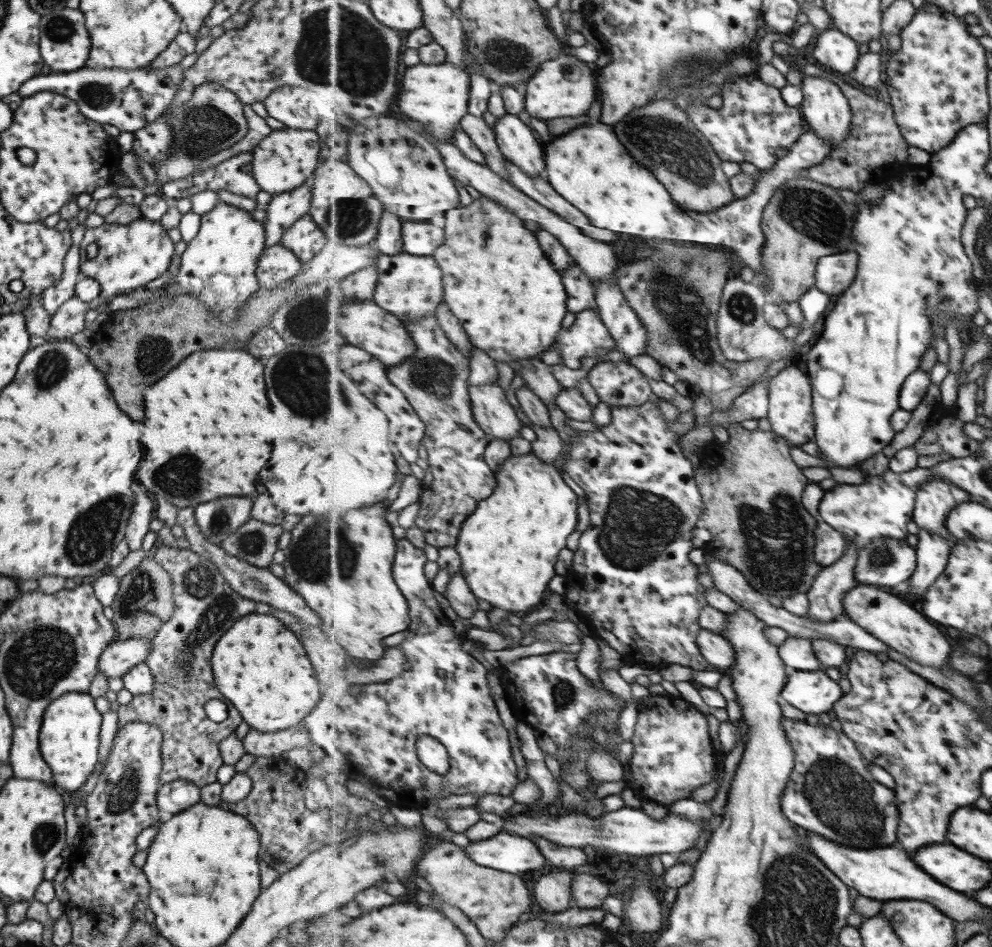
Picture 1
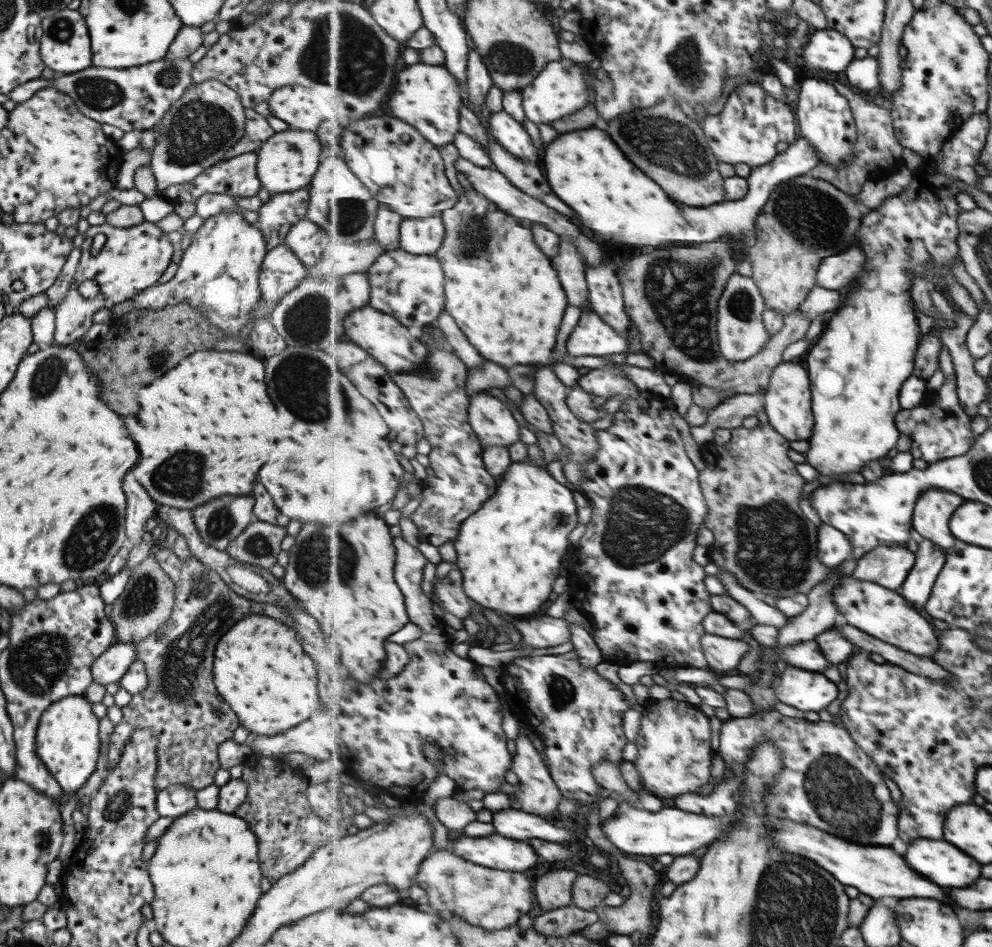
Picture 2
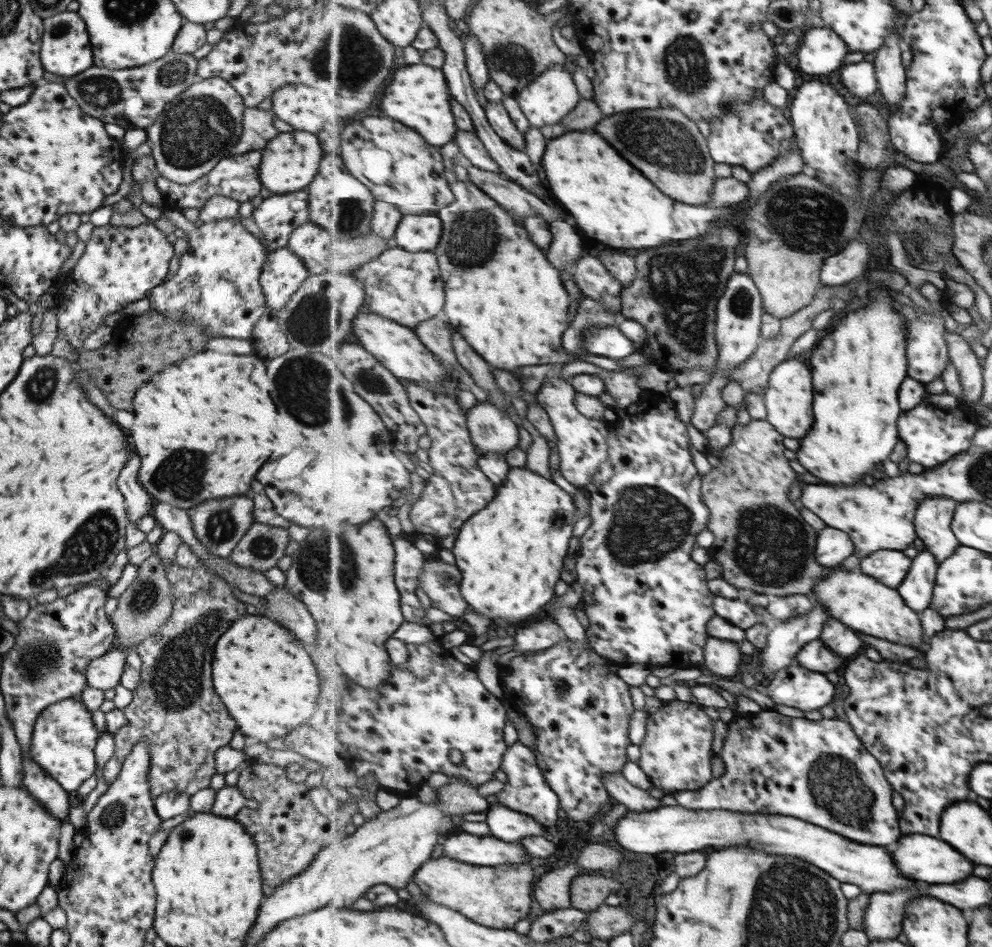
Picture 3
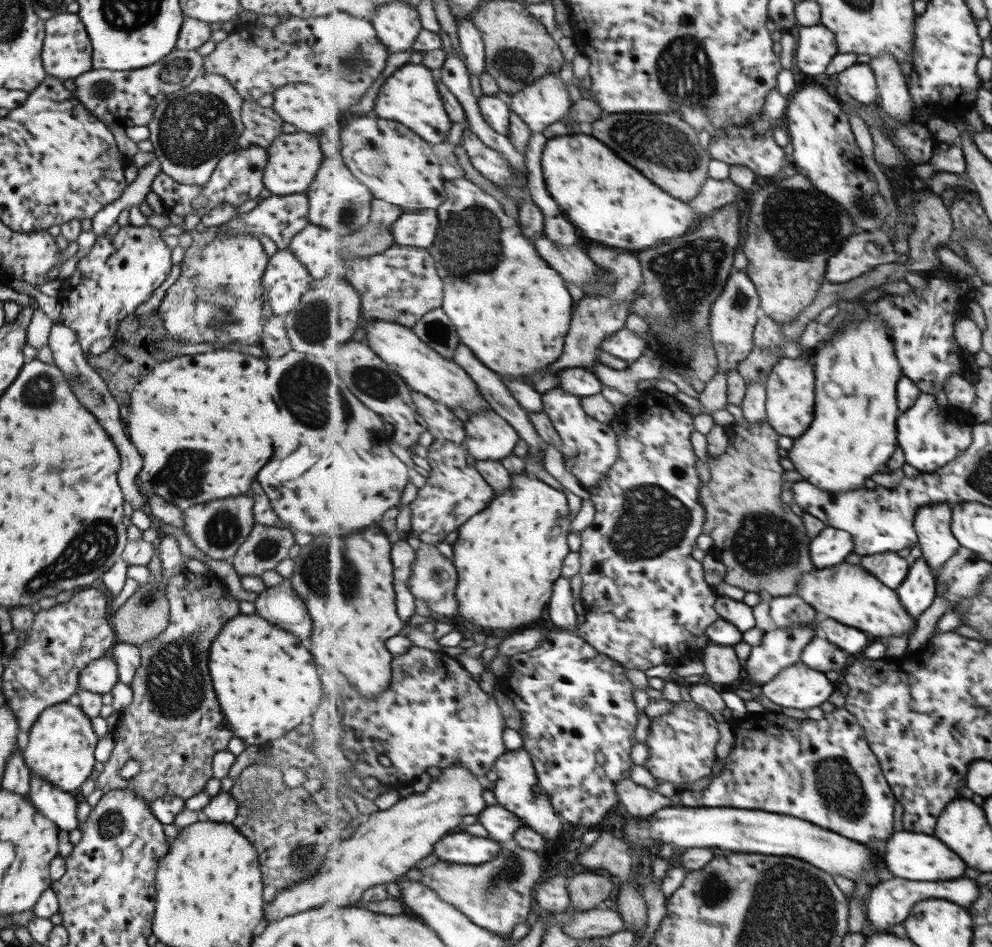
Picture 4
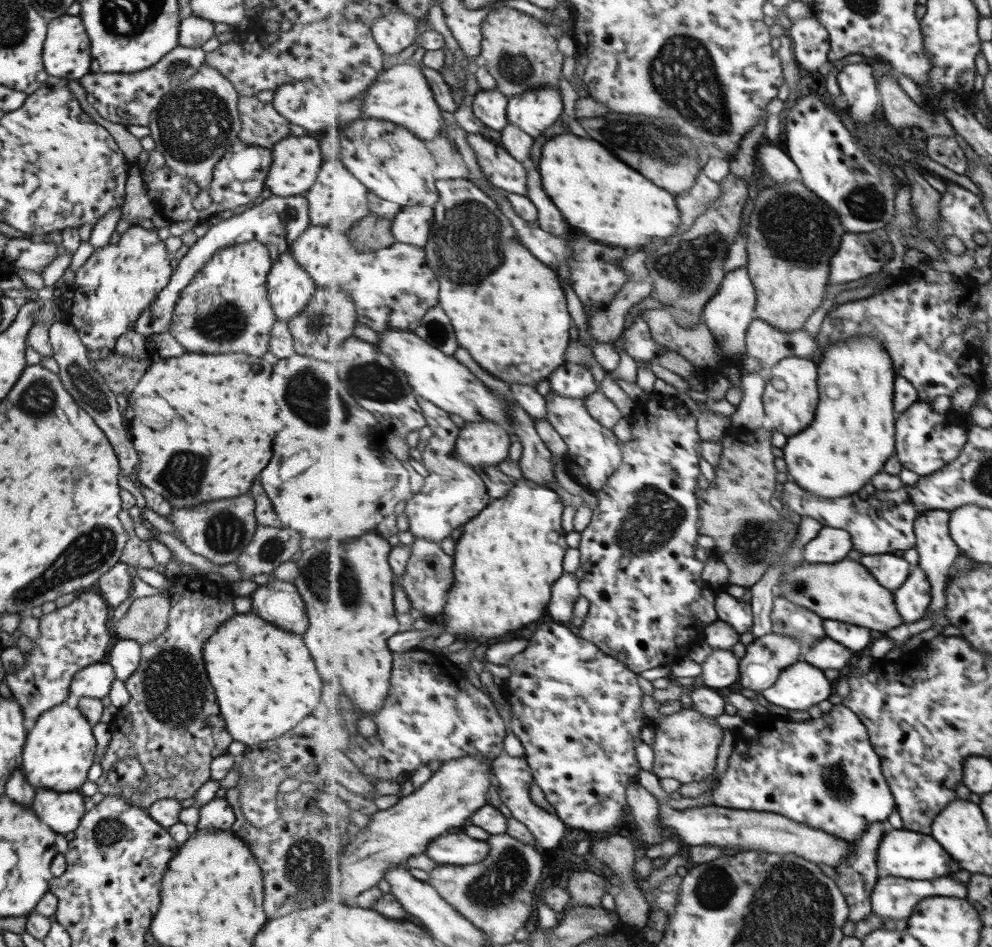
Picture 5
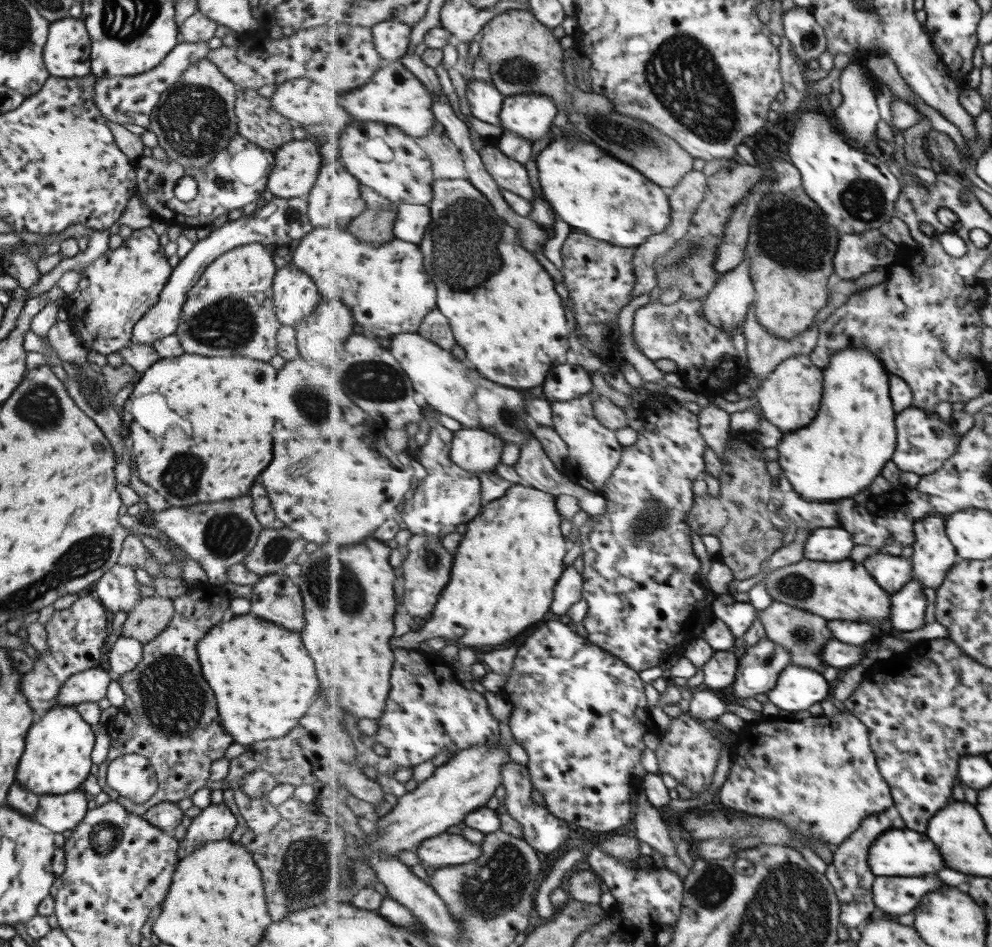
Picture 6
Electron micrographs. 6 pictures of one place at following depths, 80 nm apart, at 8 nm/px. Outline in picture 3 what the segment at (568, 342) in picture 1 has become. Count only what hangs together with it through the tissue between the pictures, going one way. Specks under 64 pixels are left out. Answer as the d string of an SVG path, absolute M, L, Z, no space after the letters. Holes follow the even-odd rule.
M593 325L590 331L584 338L584 348L597 356L606 356L607 358L614 359L615 361L623 358L627 358L631 353L641 352L641 350L635 351L635 346L632 345L631 340L619 331L619 328L605 325Z

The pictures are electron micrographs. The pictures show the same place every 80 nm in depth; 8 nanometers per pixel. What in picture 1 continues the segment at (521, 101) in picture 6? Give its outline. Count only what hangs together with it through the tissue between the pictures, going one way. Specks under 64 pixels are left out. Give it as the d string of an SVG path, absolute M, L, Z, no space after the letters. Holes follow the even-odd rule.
M563 55L545 62L536 72L535 78L527 82L525 92L526 110L531 117L551 121L556 118L577 117L587 114L597 100L597 82L594 68L573 55Z

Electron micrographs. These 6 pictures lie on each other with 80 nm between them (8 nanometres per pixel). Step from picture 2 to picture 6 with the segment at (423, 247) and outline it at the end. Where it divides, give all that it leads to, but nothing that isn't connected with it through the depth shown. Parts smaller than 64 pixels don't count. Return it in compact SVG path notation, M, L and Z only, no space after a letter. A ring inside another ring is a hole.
M400 203L398 207L394 235L399 240L421 244L425 232L428 232L429 226L433 223L430 205Z

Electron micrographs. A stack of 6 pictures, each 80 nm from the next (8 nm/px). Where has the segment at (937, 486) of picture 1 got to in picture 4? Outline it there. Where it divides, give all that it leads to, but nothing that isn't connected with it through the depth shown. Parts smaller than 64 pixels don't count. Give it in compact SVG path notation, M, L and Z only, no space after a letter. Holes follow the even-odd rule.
M951 503L922 506L914 520L923 557L932 566L936 578L944 564L962 547L952 531L954 507Z

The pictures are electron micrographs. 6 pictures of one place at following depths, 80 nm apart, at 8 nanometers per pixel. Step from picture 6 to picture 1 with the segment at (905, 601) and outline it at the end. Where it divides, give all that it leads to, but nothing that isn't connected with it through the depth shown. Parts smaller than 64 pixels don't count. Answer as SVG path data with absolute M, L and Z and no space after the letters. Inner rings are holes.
M920 529L917 534L919 541L915 546L918 554L918 567L916 572L910 578L910 590L907 592L907 597L911 594L912 602L919 604L925 593L928 592L928 588L945 572L948 568L948 562L950 561L950 555L953 553L953 546L950 542L938 534L930 533L928 530Z

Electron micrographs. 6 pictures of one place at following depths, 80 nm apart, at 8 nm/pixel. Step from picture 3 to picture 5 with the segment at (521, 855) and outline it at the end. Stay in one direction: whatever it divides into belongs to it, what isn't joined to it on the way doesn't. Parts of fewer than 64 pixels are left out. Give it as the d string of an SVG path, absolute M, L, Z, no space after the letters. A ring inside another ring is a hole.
M449 833L432 841L427 856L437 865L475 865L483 862L490 853L487 841L477 840L467 833Z

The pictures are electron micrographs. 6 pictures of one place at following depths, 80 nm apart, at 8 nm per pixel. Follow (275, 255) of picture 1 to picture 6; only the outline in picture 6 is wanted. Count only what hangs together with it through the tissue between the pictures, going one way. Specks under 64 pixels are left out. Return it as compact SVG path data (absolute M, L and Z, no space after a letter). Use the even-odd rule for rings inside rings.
M290 259L284 267L275 269L272 280L273 310L281 325L293 327L314 311L321 296L312 280Z

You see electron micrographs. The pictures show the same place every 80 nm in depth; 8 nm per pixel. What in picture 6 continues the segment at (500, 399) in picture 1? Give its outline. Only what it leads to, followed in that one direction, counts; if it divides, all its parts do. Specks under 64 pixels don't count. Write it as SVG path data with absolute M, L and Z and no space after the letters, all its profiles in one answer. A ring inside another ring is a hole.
M461 428L455 432L452 452L453 462L475 474L495 471L502 463L506 442L487 430Z

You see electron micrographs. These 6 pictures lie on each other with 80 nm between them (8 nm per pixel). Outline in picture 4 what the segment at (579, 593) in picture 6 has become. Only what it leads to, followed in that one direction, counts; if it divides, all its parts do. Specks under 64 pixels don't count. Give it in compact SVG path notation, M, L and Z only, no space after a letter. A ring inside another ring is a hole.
M562 576L556 582L553 602L549 605L549 616L546 621L557 628L571 632L577 632L580 628L579 622L577 622L573 588L571 588L569 578Z

